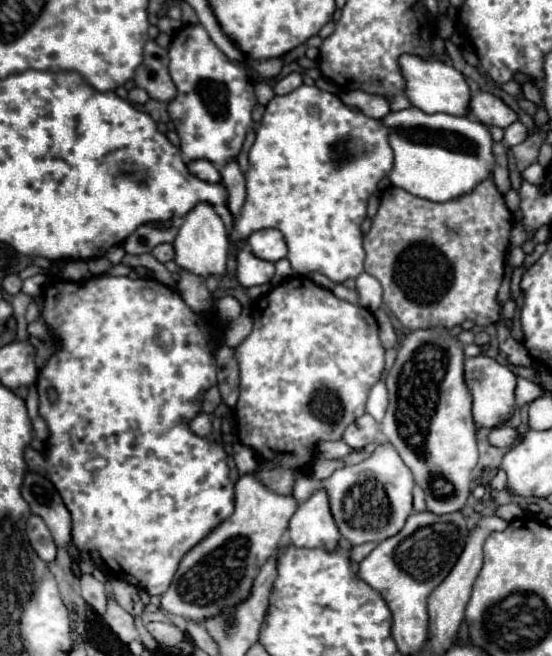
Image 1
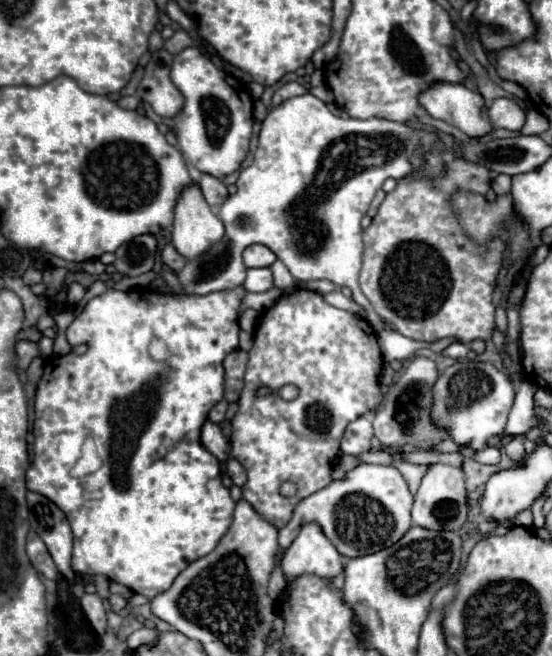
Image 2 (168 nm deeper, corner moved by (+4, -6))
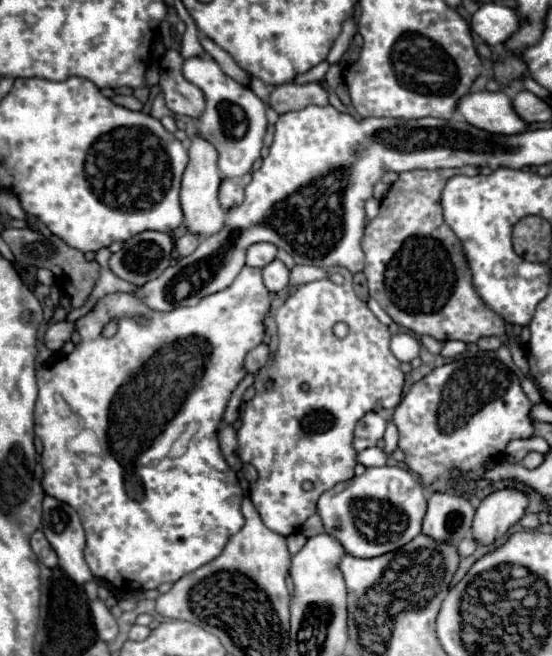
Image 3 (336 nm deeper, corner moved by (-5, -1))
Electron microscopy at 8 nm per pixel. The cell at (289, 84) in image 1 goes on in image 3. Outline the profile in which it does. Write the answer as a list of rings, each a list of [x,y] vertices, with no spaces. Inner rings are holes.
[[[285,83],[277,85],[271,95],[267,105],[277,111],[279,115],[287,111],[299,111],[307,105],[327,105],[327,91],[319,83],[307,83],[307,85],[295,85],[295,83]]]

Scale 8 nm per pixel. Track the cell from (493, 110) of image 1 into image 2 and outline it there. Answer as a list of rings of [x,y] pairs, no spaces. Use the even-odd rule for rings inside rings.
[[[496,98],[492,100],[488,108],[488,120],[494,128],[506,128],[506,130],[520,130],[524,126],[526,114],[524,110],[508,98]]]

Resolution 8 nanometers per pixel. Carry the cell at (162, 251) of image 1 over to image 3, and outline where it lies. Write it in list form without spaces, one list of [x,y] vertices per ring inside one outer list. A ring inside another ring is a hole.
[[[185,233],[181,239],[175,241],[175,249],[179,255],[191,255],[195,251],[195,247],[199,245],[201,241],[201,235],[195,235],[195,233]]]

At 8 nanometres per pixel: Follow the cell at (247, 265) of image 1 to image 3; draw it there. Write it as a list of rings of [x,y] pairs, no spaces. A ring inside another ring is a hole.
[[[275,259],[267,267],[263,267],[263,281],[271,293],[279,293],[279,291],[287,289],[289,275],[291,275],[291,271],[279,259]]]

